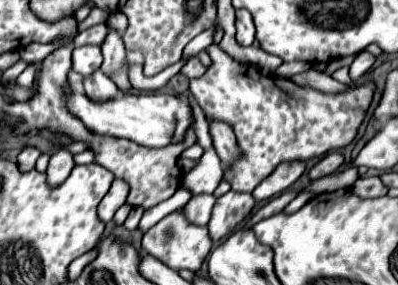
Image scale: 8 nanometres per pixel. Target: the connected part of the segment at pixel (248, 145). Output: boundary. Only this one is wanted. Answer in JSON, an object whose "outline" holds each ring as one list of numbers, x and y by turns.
{"outline":[[217,44,207,46,205,52,211,56,213,64,201,78,191,80,189,90,197,100,197,104,201,106,201,110,205,112,207,122,215,118,229,124,237,136,241,150,245,152,245,158,241,158,229,170,225,170,225,176,223,176,225,180,231,182,231,190,235,192,253,192,255,186,263,178,267,178,277,168,277,164,285,160,311,160,315,156,325,156,327,152,347,146,355,138,357,128,363,122,365,112,373,98,371,84,349,88,343,94,321,94,311,88,299,88,291,80,285,80,279,76,263,76,255,66,235,62]]}

